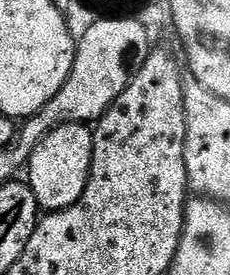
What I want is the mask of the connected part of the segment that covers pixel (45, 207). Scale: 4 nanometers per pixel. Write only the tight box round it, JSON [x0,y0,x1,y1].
[25,123,93,212]

